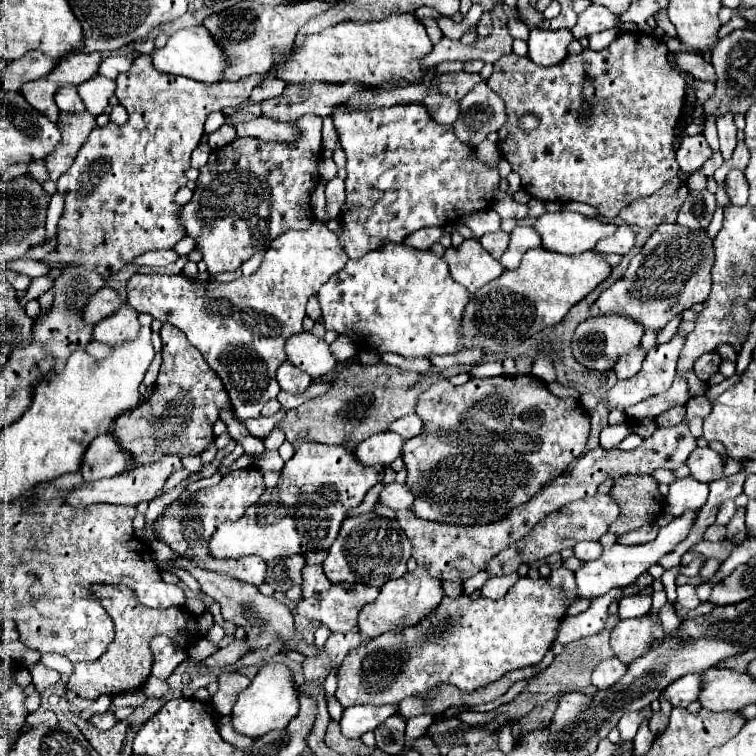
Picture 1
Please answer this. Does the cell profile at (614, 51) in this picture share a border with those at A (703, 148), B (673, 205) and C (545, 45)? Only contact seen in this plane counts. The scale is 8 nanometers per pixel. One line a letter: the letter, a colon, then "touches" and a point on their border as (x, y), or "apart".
A: touches (675, 155)
B: touches (646, 196)
C: touches (546, 65)

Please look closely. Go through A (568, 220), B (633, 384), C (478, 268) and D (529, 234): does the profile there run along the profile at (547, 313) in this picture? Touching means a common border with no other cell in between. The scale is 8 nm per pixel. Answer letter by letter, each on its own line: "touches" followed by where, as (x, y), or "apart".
A: touches (565, 253)
B: apart
C: touches (488, 282)
D: touches (522, 256)

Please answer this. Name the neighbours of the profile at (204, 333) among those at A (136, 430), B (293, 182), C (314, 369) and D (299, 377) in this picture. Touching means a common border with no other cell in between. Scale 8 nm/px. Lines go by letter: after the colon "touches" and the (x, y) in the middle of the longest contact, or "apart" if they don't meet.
A: touches (204, 359)
B: touches (287, 231)
C: touches (285, 343)
D: touches (275, 374)

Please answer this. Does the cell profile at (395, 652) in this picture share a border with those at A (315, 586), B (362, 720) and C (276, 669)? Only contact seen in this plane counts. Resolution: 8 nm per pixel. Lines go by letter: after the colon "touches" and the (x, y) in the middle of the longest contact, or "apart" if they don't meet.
A: apart
B: touches (370, 704)
C: apart

